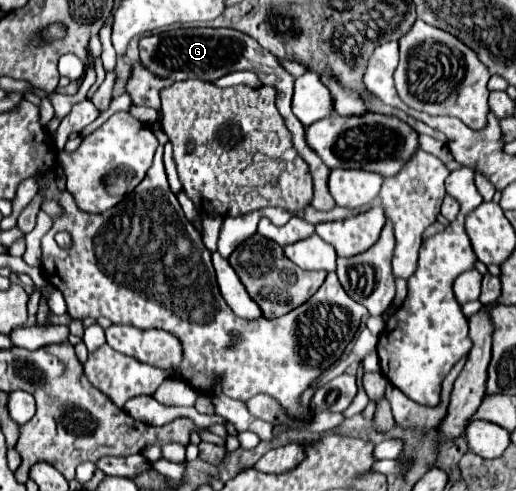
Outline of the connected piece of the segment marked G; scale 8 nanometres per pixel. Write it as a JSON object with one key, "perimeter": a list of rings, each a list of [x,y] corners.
{"perimeter":[[[178,28],[178,30],[168,30],[164,34],[156,34],[156,36],[146,36],[140,40],[138,44],[140,48],[140,60],[146,64],[146,68],[150,68],[156,76],[166,76],[172,80],[188,80],[188,78],[200,78],[200,80],[216,80],[218,76],[224,76],[228,72],[234,70],[250,70],[254,72],[262,84],[272,86],[276,90],[276,106],[280,116],[284,118],[286,128],[292,134],[292,146],[294,150],[304,158],[304,162],[310,168],[312,180],[314,180],[314,198],[312,198],[312,206],[316,210],[330,210],[334,208],[334,200],[326,188],[326,180],[330,174],[330,168],[326,168],[326,164],[322,164],[322,160],[318,156],[314,156],[314,152],[310,152],[310,148],[306,148],[304,142],[304,126],[298,124],[298,120],[294,120],[294,114],[290,112],[290,92],[294,88],[294,76],[290,76],[280,64],[278,60],[266,52],[258,42],[254,42],[250,36],[246,36],[244,32],[238,30],[226,30],[226,28]]]}

